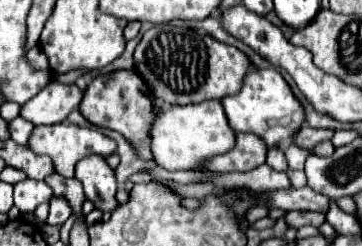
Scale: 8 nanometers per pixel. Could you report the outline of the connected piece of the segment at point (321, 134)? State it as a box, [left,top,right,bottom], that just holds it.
[294,125,334,149]

